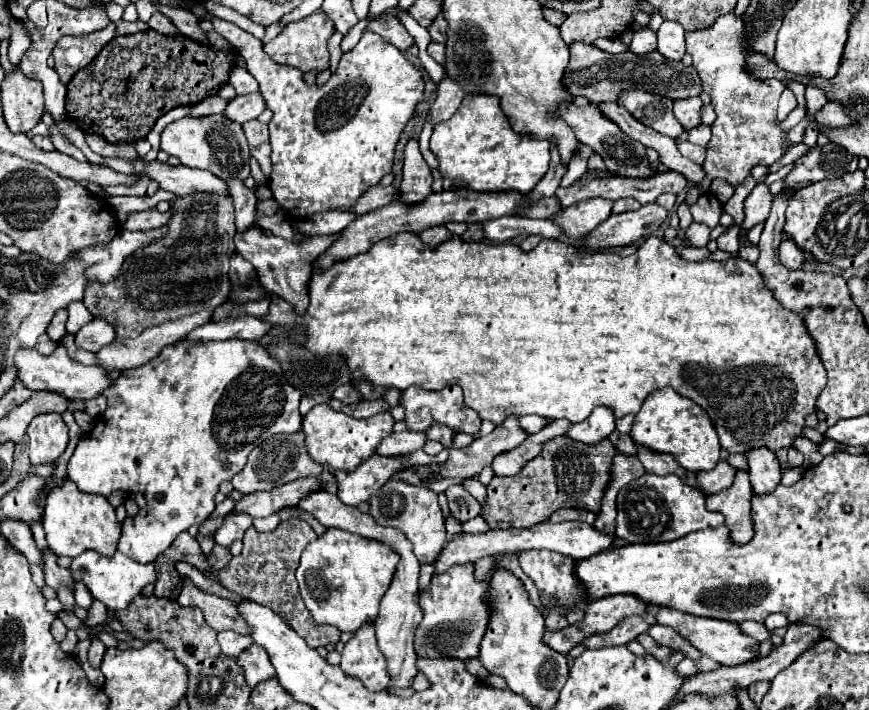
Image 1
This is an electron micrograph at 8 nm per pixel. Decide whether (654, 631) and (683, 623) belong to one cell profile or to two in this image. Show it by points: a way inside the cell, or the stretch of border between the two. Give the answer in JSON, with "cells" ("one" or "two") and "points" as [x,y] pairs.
{"cells":"two","points":[[656,623],[659,623],[661,626],[670,626],[671,628],[673,628],[673,630],[676,630],[687,642],[690,642],[702,655]]}

